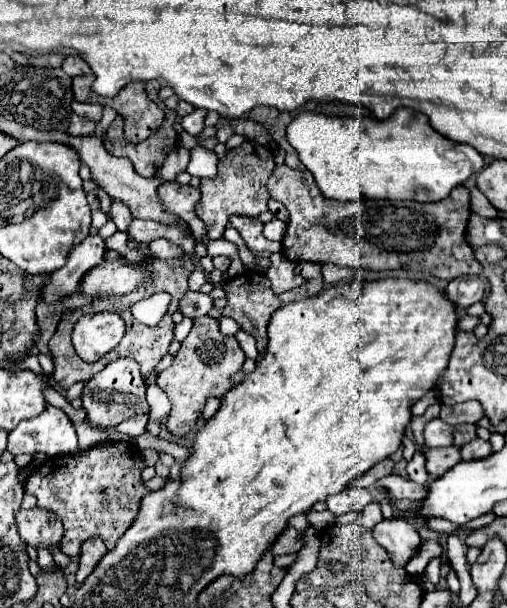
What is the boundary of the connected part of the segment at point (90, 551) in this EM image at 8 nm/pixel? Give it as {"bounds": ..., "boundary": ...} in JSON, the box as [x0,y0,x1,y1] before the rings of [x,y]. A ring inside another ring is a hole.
{"bounds":[77,536,107,584],"boundary":[[[97,536],[83,542],[81,556],[79,556],[79,570],[77,570],[77,582],[79,584],[83,584],[87,580],[87,576],[95,570],[95,566],[99,564],[99,560],[105,554],[107,554],[107,546]]]}

